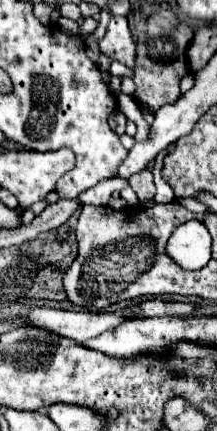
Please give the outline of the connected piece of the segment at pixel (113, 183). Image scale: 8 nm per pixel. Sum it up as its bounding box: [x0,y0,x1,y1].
[77,177,129,206]

